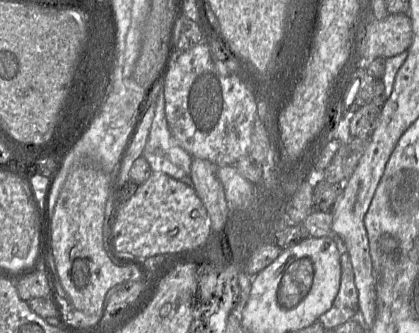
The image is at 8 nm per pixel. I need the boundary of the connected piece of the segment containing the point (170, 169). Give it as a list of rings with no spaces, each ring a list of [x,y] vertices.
[[[166,75],[162,77],[162,82],[154,87],[155,114],[142,156],[148,161],[153,172],[165,173],[176,180],[192,185],[191,164],[193,157],[174,138],[166,118],[164,95],[165,77]]]

